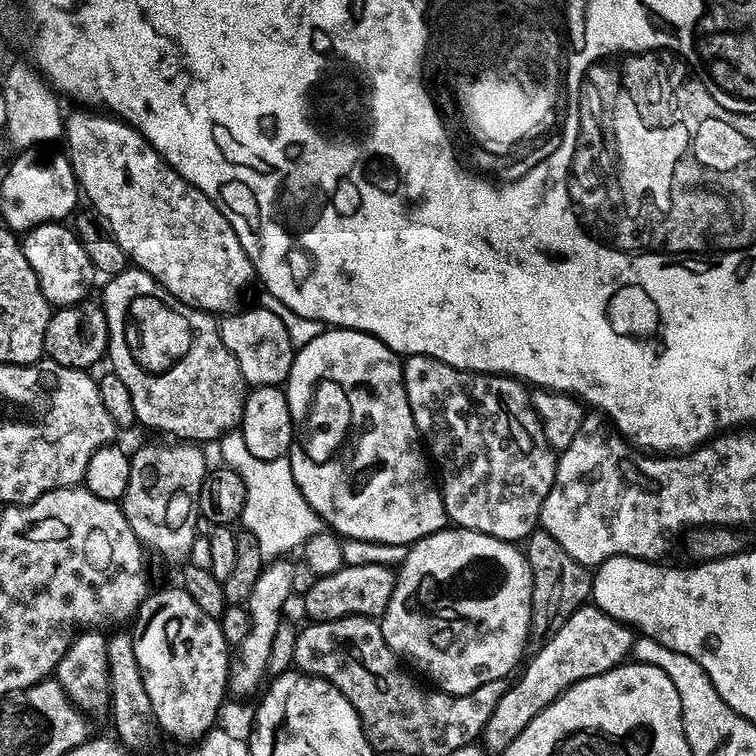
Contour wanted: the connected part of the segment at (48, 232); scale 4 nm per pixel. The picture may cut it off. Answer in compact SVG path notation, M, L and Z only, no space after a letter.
M57 222L31 228L29 232L23 233L22 247L26 262L30 262L38 278L38 286L49 305L78 304L87 297L84 295L92 284L94 269L90 258L86 258L86 250L82 250L75 231L67 223Z

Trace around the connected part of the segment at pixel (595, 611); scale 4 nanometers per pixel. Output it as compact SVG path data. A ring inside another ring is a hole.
M591 602L574 610L574 614L570 614L570 618L566 618L566 622L562 622L560 628L537 647L540 649L533 654L532 661L530 656L523 665L524 673L522 668L509 683L502 698L498 698L498 706L494 706L494 714L490 714L482 733L485 753L503 754L506 746L510 746L510 742L514 742L514 738L518 738L518 734L530 726L533 718L543 708L550 706L550 702L557 700L567 688L625 663L634 643L631 631L633 629L625 621L610 618L610 614Z

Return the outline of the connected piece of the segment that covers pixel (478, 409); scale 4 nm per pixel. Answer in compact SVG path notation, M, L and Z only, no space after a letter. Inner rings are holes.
M429 356L407 357L403 361L403 366L406 398L410 402L410 410L414 414L416 428L420 431L423 443L426 445L427 451L430 453L431 459L438 469L438 483L441 492L444 493L444 508L448 512L449 521L461 528L469 528L475 532L490 534L499 540L527 541L528 537L537 531L540 523L542 502L546 502L546 494L550 494L550 490L554 486L556 461L558 459L557 453L549 448L546 442L540 420L532 408L532 397L529 389L512 376L492 376L489 372L463 372L457 368L446 366L446 362L435 360Z

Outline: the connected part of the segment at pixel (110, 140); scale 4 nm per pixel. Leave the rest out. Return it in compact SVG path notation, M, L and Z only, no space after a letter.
M76 110L80 112L68 112L64 121L63 143L68 143L66 147L66 155L72 169L76 175L76 183L79 191L89 200L91 207L108 225L108 230L112 237L118 242L118 246L122 246L122 250L128 256L129 261L135 267L141 268L146 274L150 274L161 284L170 294L174 294L184 304L188 304L192 308L200 308L203 312L209 314L227 314L237 307L236 304L240 300L240 295L248 288L248 283L254 280L252 271L252 263L246 254L246 250L242 250L242 242L238 242L238 234L234 234L234 230L230 226L230 222L226 222L226 218L218 210L218 206L214 206L214 202L210 202L210 198L206 198L206 194L202 194L202 190L198 190L192 184L188 184L181 178L175 170L160 157L150 146L150 142L146 142L146 138L142 138L140 132L135 132L132 127L125 124L123 120L111 115L105 114L100 110Z

